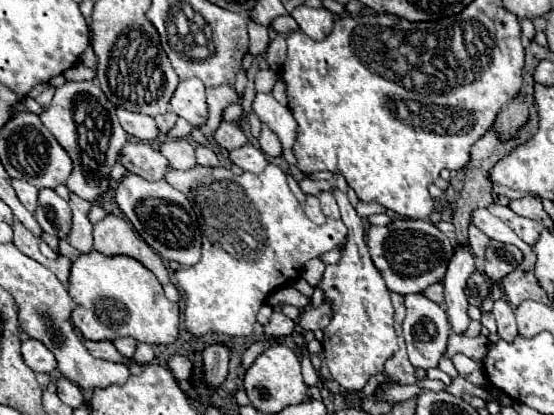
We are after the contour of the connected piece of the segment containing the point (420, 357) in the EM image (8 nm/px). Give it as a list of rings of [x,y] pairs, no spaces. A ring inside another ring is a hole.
[[[405,295],[405,309],[407,309],[407,317],[403,321],[403,337],[407,343],[411,365],[421,367],[421,369],[437,367],[439,359],[445,353],[447,337],[449,337],[449,321],[443,307],[429,301],[423,295]]]

